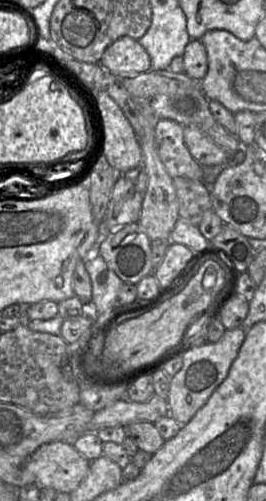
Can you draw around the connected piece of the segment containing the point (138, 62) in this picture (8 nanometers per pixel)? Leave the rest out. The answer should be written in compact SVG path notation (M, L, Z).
M123 36L107 47L99 64L118 78L151 70L150 56L138 40L129 36Z

